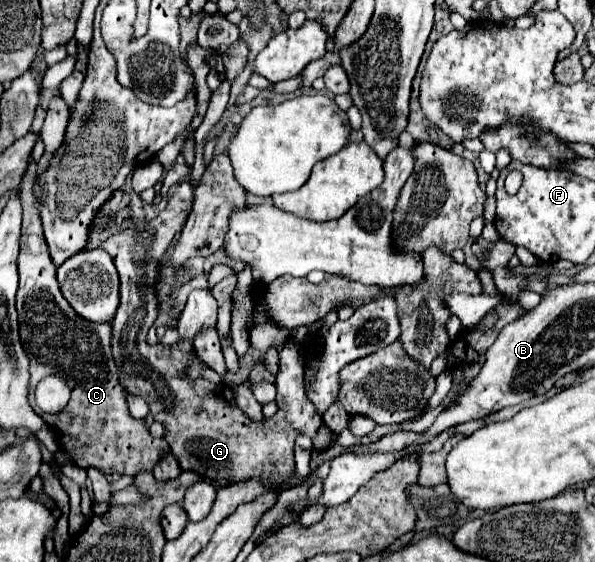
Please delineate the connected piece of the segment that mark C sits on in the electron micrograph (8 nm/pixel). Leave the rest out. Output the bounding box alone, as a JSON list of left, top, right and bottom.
[17,162,169,476]

